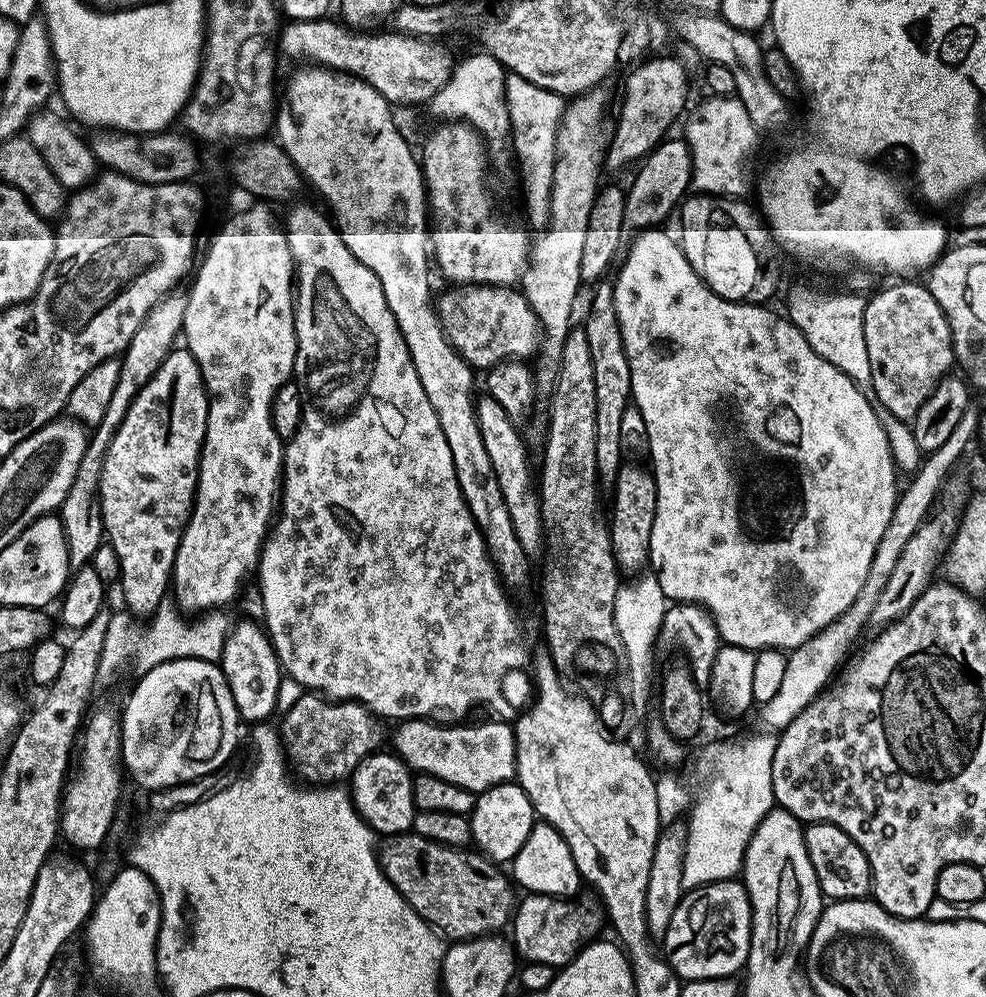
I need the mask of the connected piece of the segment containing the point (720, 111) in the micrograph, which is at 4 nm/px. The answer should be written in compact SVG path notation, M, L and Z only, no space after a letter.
M709 95L688 120L688 149L692 155L691 187L697 193L709 196L740 198L743 192L753 191L752 155L756 152L758 133L746 106L735 95Z

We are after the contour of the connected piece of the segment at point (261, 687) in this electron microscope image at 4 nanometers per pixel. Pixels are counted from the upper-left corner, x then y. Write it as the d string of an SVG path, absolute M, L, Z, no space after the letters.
M244 620L241 624L236 624L232 628L232 633L225 635L222 640L222 651L218 657L220 669L224 672L226 682L230 686L230 694L236 703L236 709L240 715L241 721L245 725L259 725L276 708L276 699L280 696L280 676L282 680L282 669L280 659L276 657L276 651L272 645L272 639L268 637L263 623L252 620Z

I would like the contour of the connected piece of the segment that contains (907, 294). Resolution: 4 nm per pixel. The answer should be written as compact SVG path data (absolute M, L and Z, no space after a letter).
M920 282L893 284L896 284L893 288L884 288L877 296L872 294L867 297L864 314L866 347L870 354L870 378L874 394L877 395L876 403L890 410L895 418L911 422L922 404L930 398L938 382L953 371L957 361L947 316L928 287Z

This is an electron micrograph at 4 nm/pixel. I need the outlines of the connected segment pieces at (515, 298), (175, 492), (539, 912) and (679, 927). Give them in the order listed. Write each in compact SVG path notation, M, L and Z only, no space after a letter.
M462 284L439 293L434 307L448 340L456 347L461 358L476 370L493 368L501 360L515 358L527 361L542 347L542 329L534 310L523 291L493 284Z
M180 346L168 355L158 366L158 370L142 386L140 393L134 398L118 434L114 434L114 442L110 442L110 450L106 454L106 462L102 466L102 478L100 479L100 513L104 519L104 535L107 543L112 543L112 552L116 555L116 560L120 563L120 592L124 595L124 604L129 608L127 611L133 617L144 616L151 617L152 613L165 603L169 595L172 582L172 567L174 558L178 554L180 539L184 533L184 528L188 524L188 514L192 511L192 504L196 501L196 479L200 473L200 451L204 445L204 435L208 429L208 391L204 389L204 379L200 373L199 362L188 353L187 347Z
M542 892L525 895L517 903L510 921L510 943L517 957L529 964L542 962L559 970L570 963L585 944L597 939L601 935L600 927L605 927L606 913L595 895L580 899L546 896Z
M739 879L704 884L685 891L662 941L668 967L681 981L732 978L748 963L752 941L752 907Z

